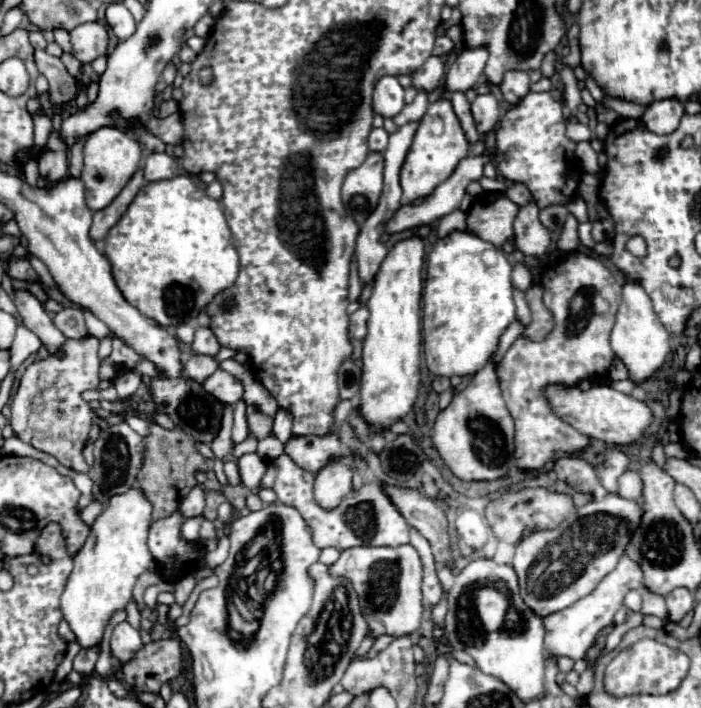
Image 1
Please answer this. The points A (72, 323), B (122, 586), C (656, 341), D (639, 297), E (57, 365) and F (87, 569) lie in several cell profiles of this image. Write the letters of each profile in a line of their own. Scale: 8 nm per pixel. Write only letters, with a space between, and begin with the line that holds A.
A
B F
C D
E

